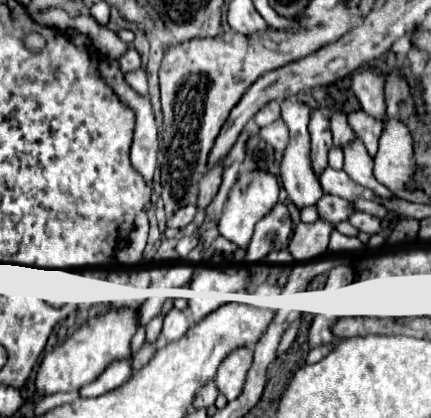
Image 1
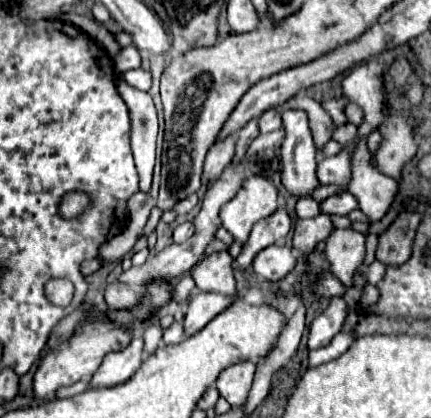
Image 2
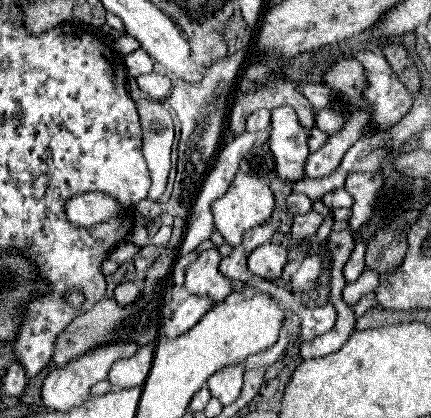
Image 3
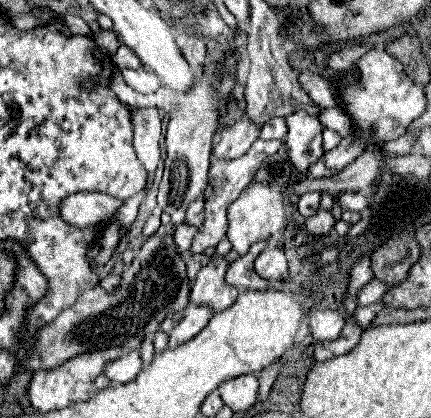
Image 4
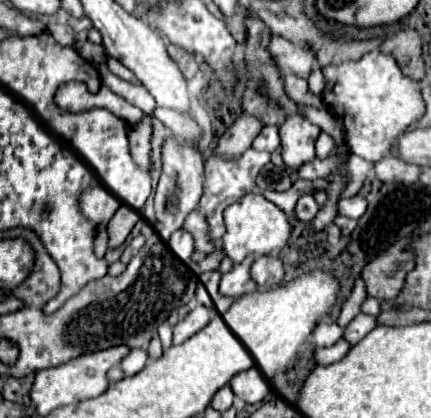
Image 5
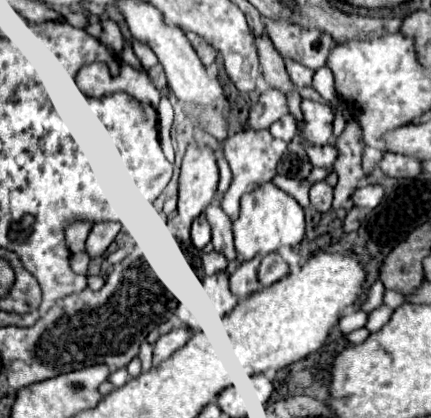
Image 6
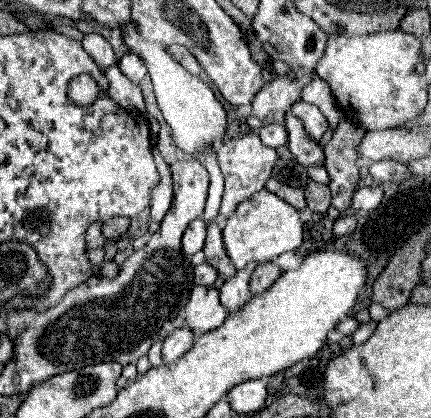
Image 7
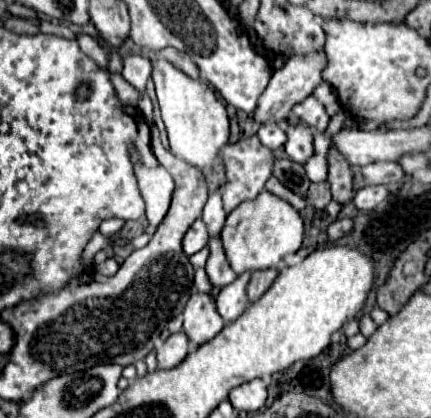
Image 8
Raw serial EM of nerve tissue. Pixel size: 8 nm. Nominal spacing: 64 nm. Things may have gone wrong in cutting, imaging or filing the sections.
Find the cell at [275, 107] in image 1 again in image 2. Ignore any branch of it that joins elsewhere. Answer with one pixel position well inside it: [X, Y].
[272, 121]

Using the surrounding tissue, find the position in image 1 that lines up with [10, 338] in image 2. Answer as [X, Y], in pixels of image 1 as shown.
[9, 343]

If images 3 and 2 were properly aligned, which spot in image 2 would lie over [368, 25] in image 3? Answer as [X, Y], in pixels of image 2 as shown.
[377, 28]

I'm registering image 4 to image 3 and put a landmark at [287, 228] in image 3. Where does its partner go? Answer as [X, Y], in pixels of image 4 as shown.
[294, 230]

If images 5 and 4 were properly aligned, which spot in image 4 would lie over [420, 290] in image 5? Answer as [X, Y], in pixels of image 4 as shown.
[427, 282]

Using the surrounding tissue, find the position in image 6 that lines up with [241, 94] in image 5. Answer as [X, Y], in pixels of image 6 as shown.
[256, 81]

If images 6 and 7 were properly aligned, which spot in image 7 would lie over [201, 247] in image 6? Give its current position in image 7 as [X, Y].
[191, 253]

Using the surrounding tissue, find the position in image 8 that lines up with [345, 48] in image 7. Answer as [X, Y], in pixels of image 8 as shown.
[345, 48]

